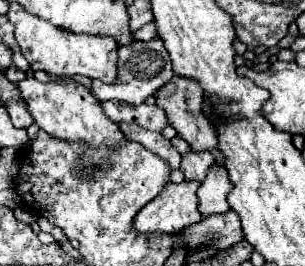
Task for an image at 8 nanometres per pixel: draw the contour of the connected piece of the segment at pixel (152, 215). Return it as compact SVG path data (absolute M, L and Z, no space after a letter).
M170 183L158 199L146 203L134 217L134 229L138 233L176 233L180 227L188 227L202 219L198 211L198 183Z

